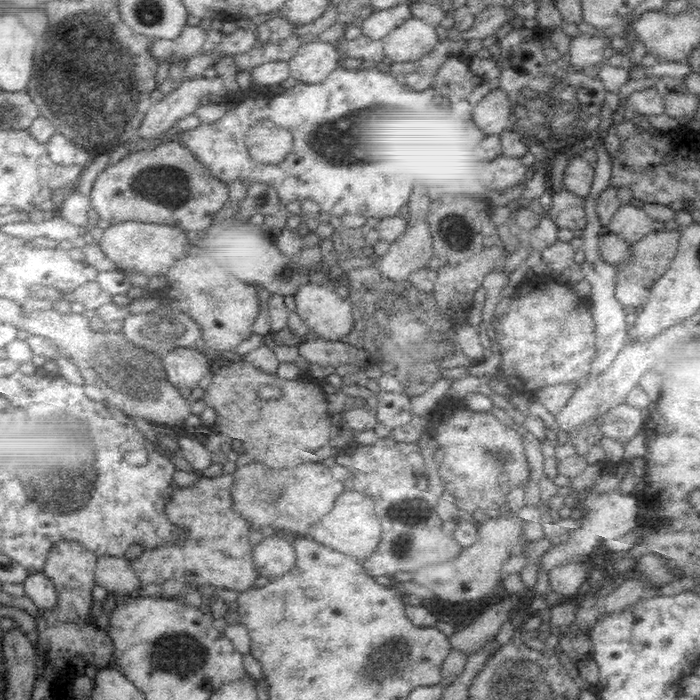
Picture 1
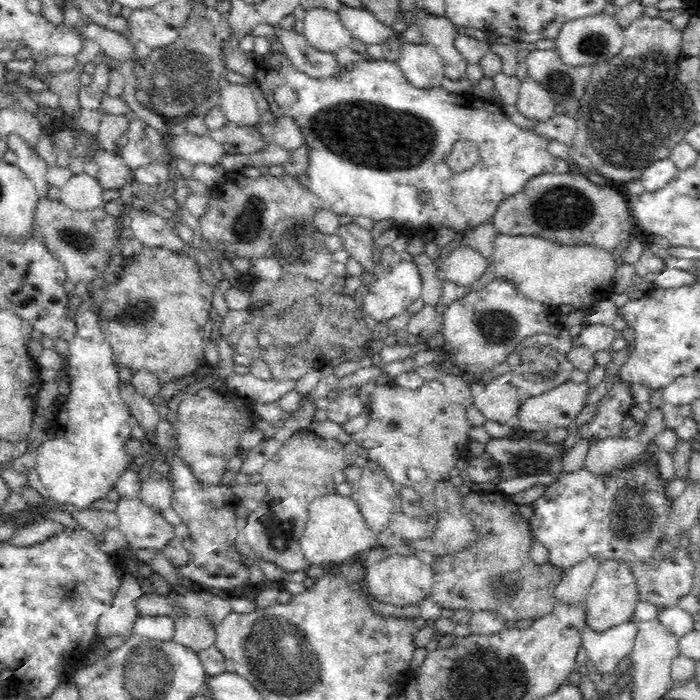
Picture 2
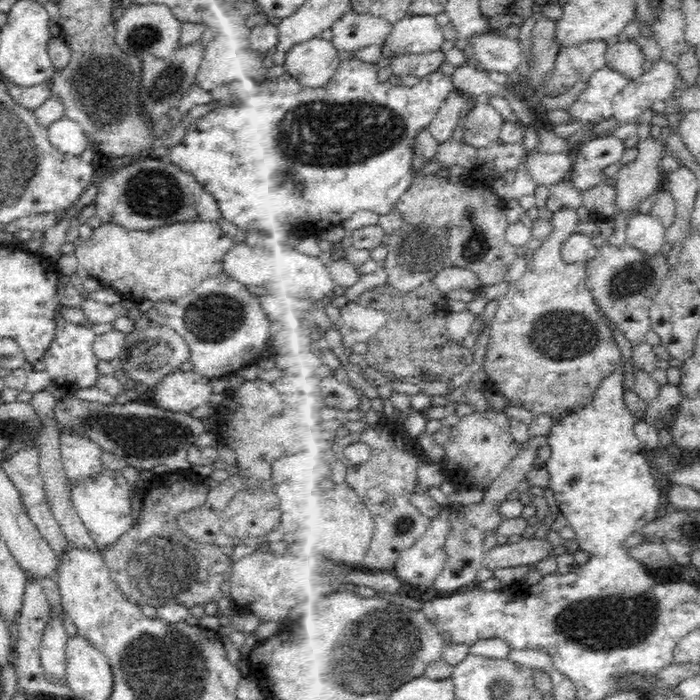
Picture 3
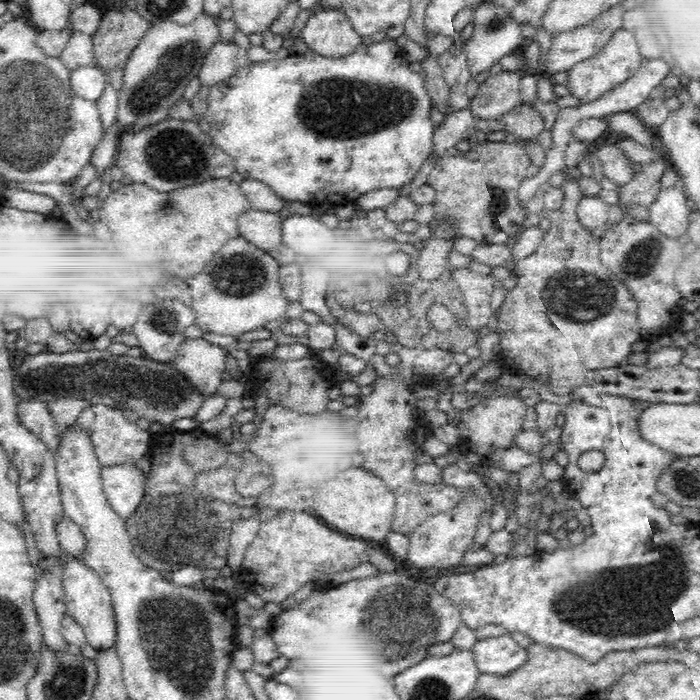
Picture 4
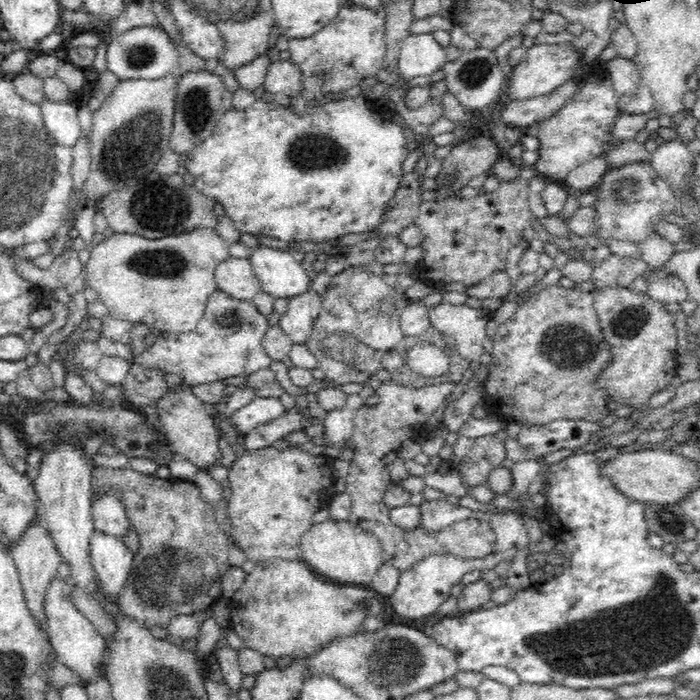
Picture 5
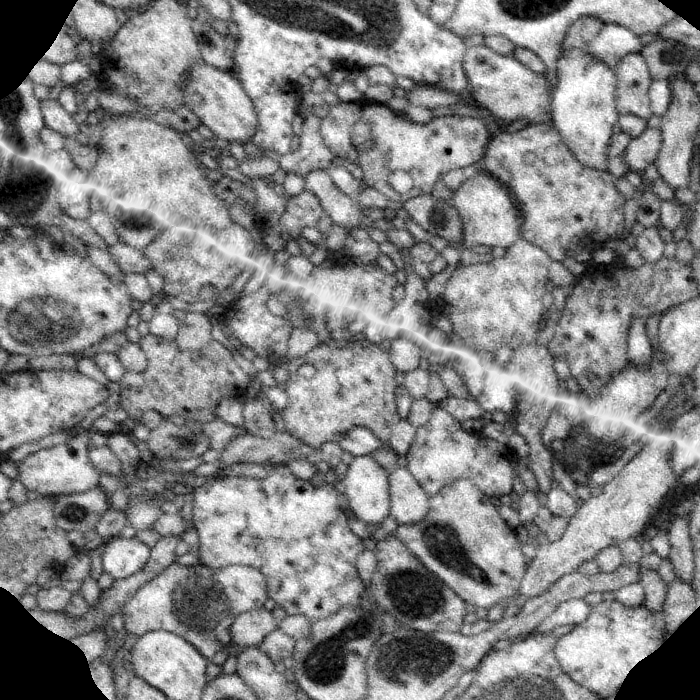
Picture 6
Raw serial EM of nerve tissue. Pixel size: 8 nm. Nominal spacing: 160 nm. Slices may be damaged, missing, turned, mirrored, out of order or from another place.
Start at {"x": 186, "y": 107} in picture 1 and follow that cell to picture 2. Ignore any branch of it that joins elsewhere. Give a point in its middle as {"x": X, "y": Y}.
{"x": 534, "y": 102}

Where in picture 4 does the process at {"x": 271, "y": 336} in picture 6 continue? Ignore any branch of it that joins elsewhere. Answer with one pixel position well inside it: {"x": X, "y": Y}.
{"x": 477, "y": 289}

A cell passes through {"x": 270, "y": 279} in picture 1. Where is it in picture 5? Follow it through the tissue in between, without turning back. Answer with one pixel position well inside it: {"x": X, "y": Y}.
{"x": 235, "y": 276}

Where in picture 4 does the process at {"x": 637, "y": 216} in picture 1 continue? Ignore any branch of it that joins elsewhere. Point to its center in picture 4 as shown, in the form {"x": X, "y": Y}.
{"x": 668, "y": 213}

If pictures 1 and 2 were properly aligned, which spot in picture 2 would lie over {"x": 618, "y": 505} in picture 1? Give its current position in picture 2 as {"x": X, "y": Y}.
{"x": 59, "y": 469}

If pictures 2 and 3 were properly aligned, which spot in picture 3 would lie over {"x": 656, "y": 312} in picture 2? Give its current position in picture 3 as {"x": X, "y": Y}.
{"x": 45, "y": 275}

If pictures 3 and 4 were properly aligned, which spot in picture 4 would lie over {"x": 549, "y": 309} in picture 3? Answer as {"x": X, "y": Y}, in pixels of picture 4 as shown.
{"x": 569, "y": 272}

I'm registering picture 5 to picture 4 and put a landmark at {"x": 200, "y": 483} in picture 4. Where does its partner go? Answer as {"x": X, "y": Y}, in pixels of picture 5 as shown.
{"x": 192, "y": 530}

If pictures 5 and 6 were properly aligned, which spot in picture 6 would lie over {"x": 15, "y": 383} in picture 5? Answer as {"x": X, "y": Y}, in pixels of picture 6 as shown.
{"x": 638, "y": 552}

